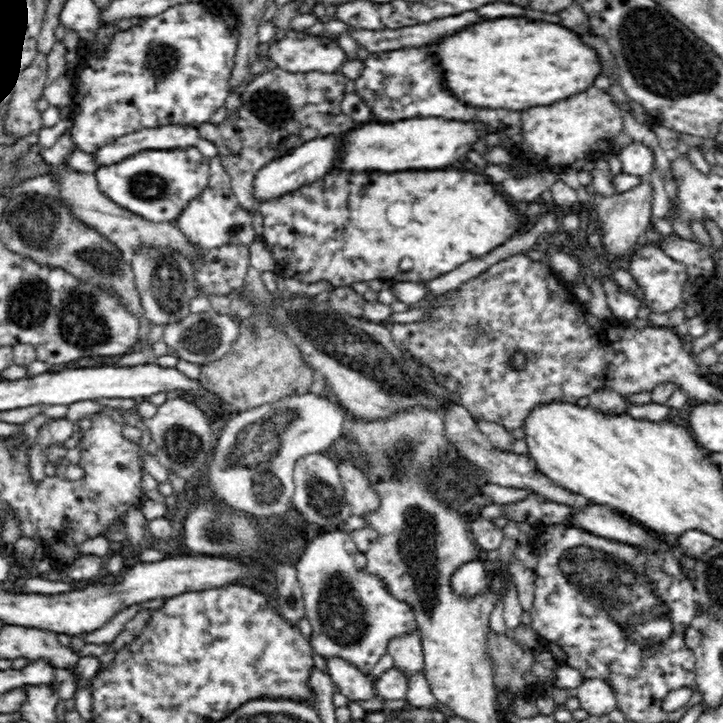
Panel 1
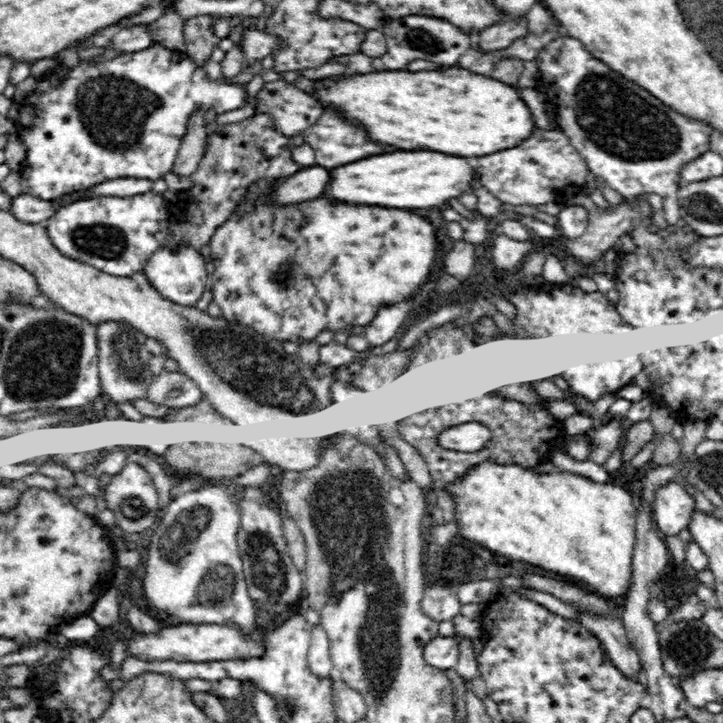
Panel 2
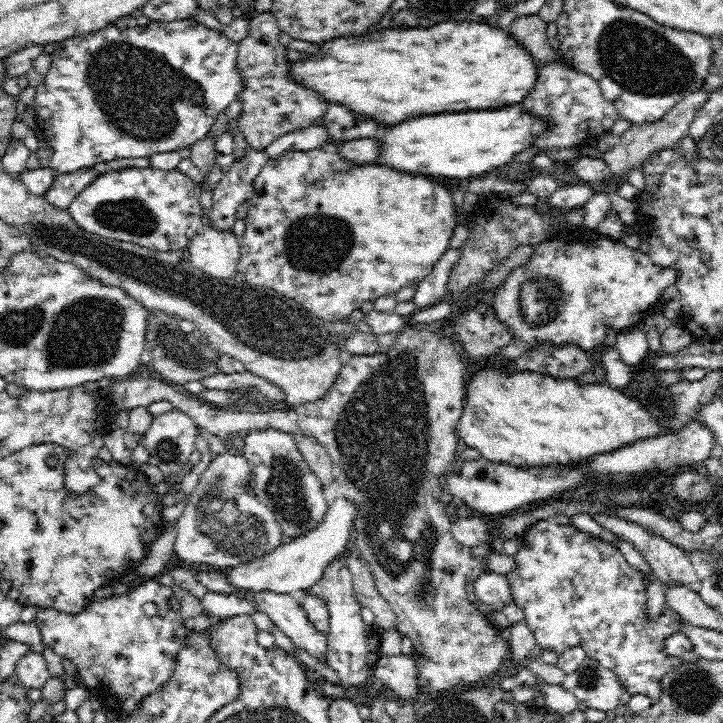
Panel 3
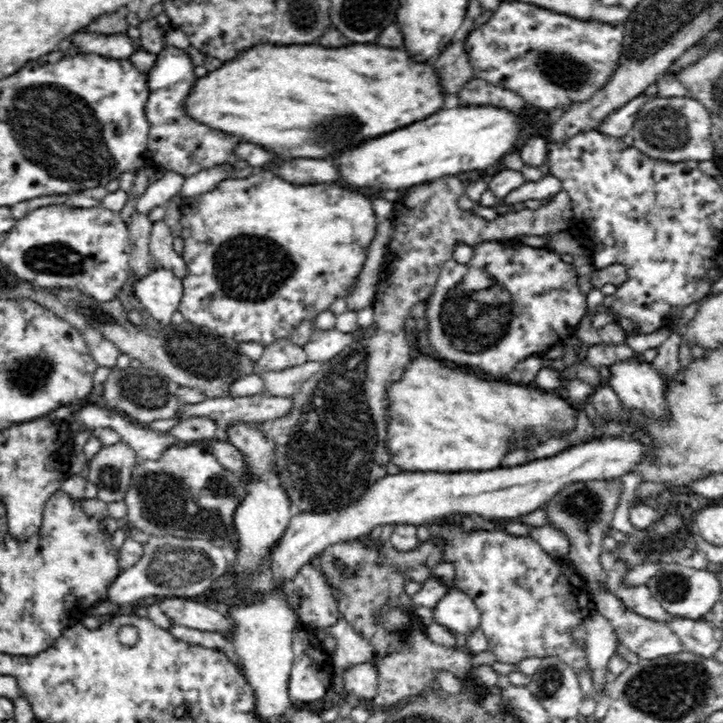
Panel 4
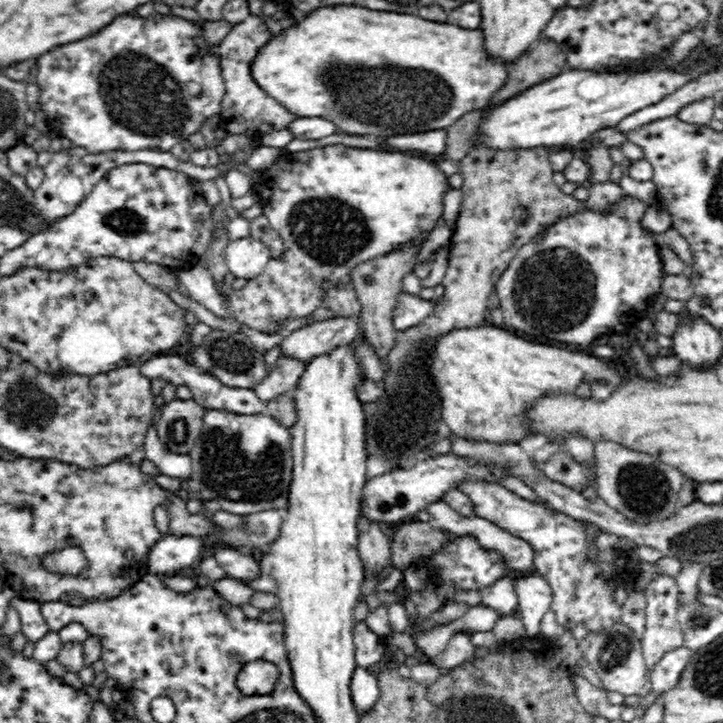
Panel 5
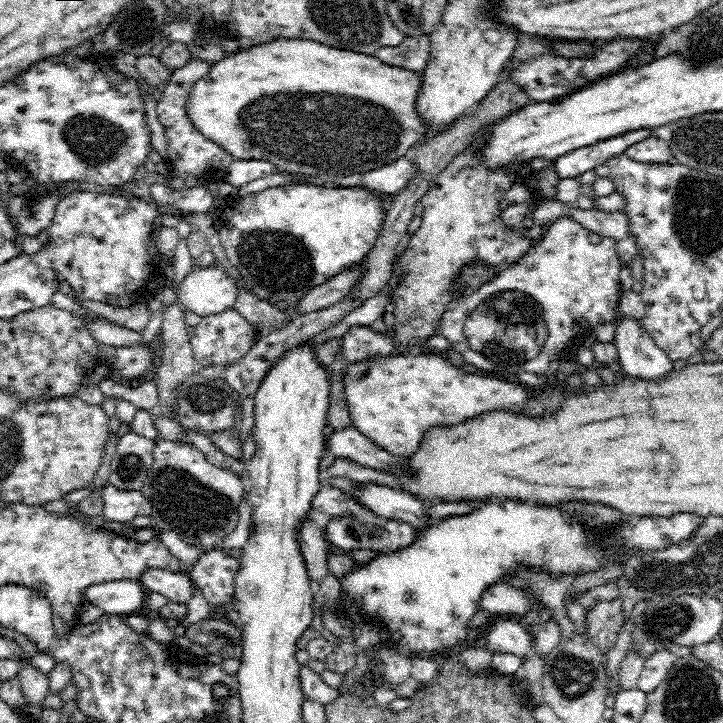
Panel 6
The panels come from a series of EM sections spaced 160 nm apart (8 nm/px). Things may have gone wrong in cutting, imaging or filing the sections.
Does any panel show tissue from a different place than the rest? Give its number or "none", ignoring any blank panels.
none

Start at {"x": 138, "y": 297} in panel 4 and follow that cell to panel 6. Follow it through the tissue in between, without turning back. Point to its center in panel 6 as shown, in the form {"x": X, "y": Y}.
{"x": 207, "y": 291}

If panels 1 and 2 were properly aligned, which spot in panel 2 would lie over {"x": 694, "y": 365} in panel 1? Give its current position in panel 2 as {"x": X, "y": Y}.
{"x": 652, "y": 447}

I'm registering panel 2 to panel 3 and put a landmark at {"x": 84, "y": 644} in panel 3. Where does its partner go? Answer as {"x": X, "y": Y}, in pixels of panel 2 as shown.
{"x": 36, "y": 684}

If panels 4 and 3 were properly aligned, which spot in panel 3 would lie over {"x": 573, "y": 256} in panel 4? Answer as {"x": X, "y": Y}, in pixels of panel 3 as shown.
{"x": 638, "y": 243}

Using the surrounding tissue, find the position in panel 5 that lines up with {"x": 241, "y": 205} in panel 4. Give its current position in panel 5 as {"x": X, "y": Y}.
{"x": 326, "y": 177}

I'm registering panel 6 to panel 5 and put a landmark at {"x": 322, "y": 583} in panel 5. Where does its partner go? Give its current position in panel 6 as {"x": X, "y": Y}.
{"x": 280, "y": 627}

